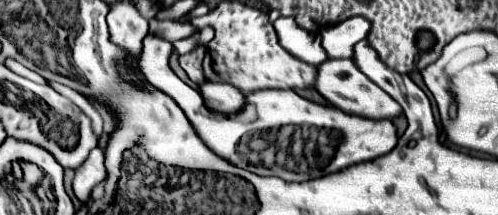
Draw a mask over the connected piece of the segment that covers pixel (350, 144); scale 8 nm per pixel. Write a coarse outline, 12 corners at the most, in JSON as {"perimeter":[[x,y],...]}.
{"perimeter":[[147,34],[143,74],[217,156],[303,182],[397,146],[389,120],[261,90],[257,118],[205,108]]}

